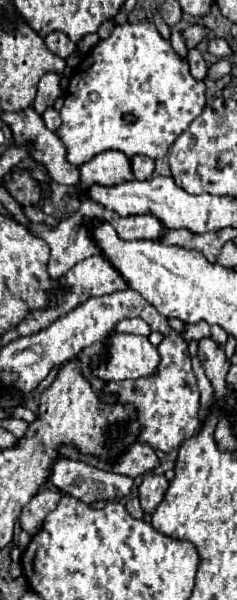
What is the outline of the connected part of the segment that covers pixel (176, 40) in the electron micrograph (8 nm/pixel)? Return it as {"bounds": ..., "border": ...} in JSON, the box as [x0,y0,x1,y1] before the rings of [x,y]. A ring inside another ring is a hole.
{"bounds":[170,32,188,58],"border":[[[171,32],[170,41],[172,47],[174,48],[175,52],[182,56],[182,58],[186,58],[188,54],[188,48],[186,46],[185,40],[180,32]]]}

